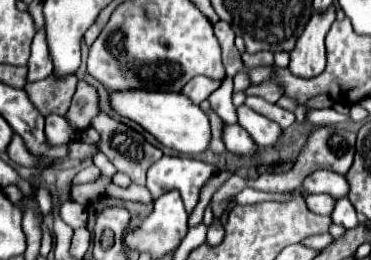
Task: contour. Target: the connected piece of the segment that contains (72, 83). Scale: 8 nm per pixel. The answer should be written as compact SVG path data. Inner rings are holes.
M69 75L67 81L61 81L59 85L55 85L55 81L51 81L51 77L47 81L37 81L35 85L25 85L25 91L29 95L29 99L33 101L33 105L39 109L41 115L67 115L69 109L69 97L73 97L77 87L77 77Z

